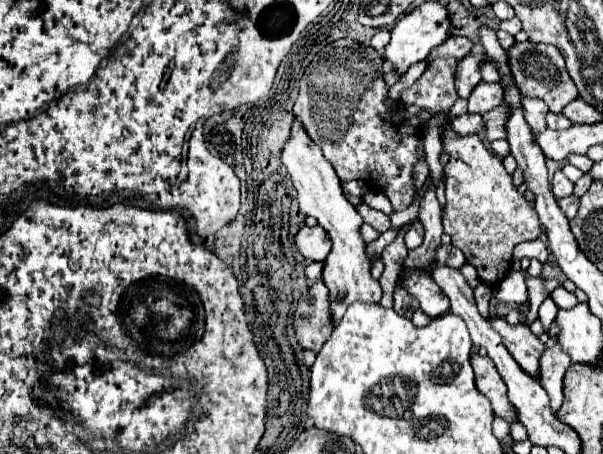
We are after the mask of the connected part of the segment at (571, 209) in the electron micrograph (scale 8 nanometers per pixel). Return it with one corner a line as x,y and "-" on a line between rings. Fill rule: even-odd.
570,195
570,197
562,197
562,199
556,199
558,207
564,211
564,215
568,215
568,219
572,219
578,211
578,197
576,195

